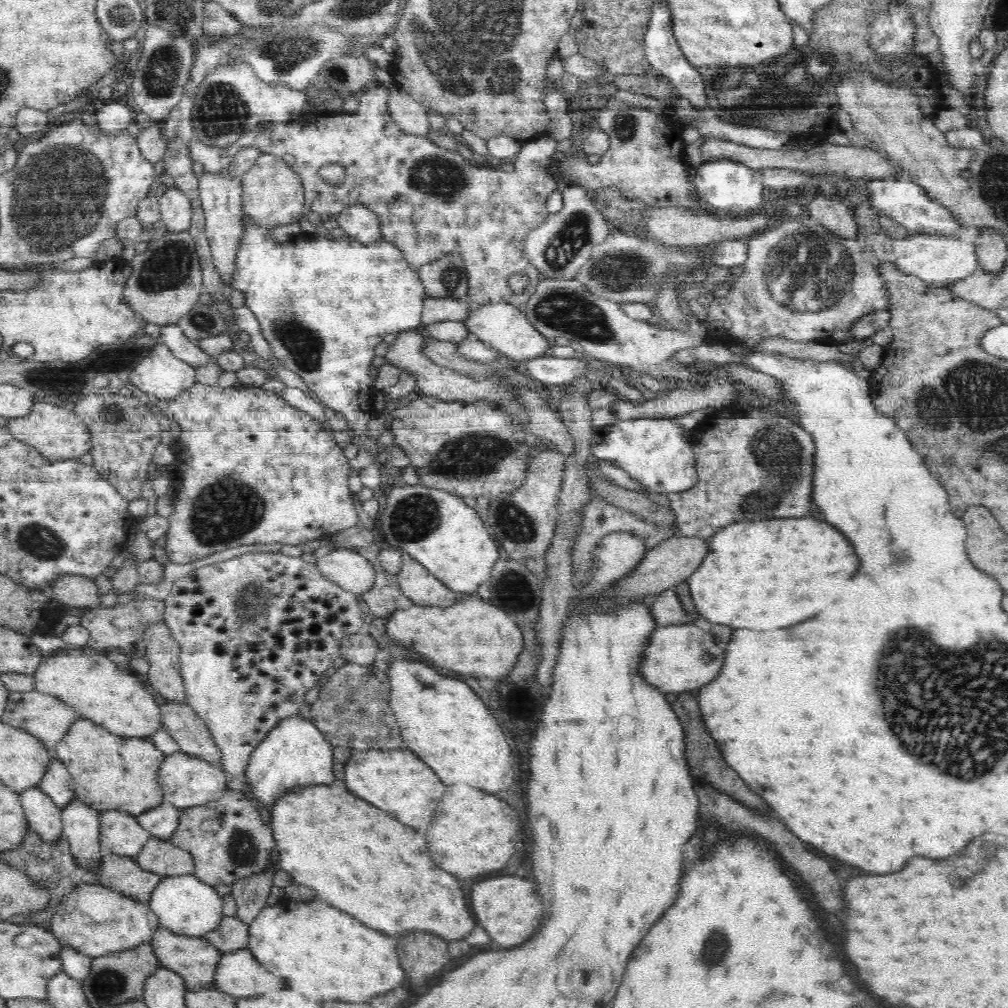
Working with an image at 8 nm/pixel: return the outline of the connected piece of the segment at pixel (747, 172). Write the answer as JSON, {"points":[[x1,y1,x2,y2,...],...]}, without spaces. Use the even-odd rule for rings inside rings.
{"points":[[712,160,702,162,696,168,696,176,693,179,695,194,704,202,712,204,723,213,739,210,742,214,749,215,761,210,762,194,765,185,759,179,758,172,733,160]]}

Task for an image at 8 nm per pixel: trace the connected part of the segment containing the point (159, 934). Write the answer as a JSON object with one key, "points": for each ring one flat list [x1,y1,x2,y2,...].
{"points":[[160,926,155,930,150,943,158,961,160,961,160,965,182,976,186,990,198,991,213,988,216,967,220,962,220,957,223,956,223,952,218,951,203,936,178,935]]}

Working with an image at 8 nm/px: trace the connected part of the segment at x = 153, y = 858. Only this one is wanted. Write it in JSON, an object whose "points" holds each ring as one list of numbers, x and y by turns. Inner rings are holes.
{"points":[[152,837,132,858,144,869,162,877,193,874,193,856,168,840]]}

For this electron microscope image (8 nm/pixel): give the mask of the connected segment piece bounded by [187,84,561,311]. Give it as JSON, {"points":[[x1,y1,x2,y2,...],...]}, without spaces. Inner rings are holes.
{"points":[[372,84,367,87,367,89,357,93,357,97,359,99,359,105,355,112,338,112,333,114,323,112,319,115,319,117,307,119,305,122,302,122,302,124,297,124,293,121,290,121,289,123,267,123,253,129,252,131,242,134,242,136,240,136,234,144,230,144,230,146,207,146,206,144,201,144,200,142,193,140,190,144,188,144,187,149,189,150,193,162,202,164,205,168,205,172,217,173,222,169,228,168,234,158,234,155,239,150,242,150,242,148,250,146,258,147,261,153,272,155,282,160,282,162,286,163,292,169,292,172,298,178,302,179,302,185,304,185,305,208,307,213,314,212,323,219,326,219,328,217,337,217,343,210,350,208,352,204,361,204,378,215,380,230,383,238,388,242,395,244,402,251,406,262,408,262,412,268,418,268,423,264,434,262,434,260,440,260,440,258,448,252,457,252,460,254,460,256,464,259,464,264,466,267,468,278,468,296,472,300,472,304,470,304,472,309,476,309,483,304,508,303,512,304,512,306,515,306,516,308,519,308,520,311,523,311,526,308,528,300,530,300,530,297,534,294,536,287,538,286,538,282,540,282,542,277,538,273,537,268,534,268,534,266,529,263,529,260,522,254,521,244,523,243,525,236,531,230,534,230,539,224,542,224,544,220,546,220,546,217,550,214,546,210,546,198,548,198,554,190,558,189,557,178,561,174,561,171,557,165,558,162,552,158,552,155,556,152,557,142,546,137,543,137,540,140,523,142,521,156,519,159,516,159,514,164,515,169,508,173,500,168,496,169,487,166,479,159,471,162,467,161,457,151,438,147,433,139,426,139,424,137,404,133,396,124,396,121,392,118,392,115,388,110,388,89,386,87,378,84],[327,164,340,164,344,167,344,171,346,171,346,178,344,178,344,182,342,182,340,186,332,186,331,184,328,184,319,175,318,172,320,168,322,168,322,166,326,166],[398,202,404,202,406,206,412,208,412,210,410,210,410,214,407,212,404,212,404,214,390,214,392,204,394,204,394,206,398,206],[519,274,526,275,529,278,529,285,522,291,522,293,514,295,508,286,508,279,511,276]]}

